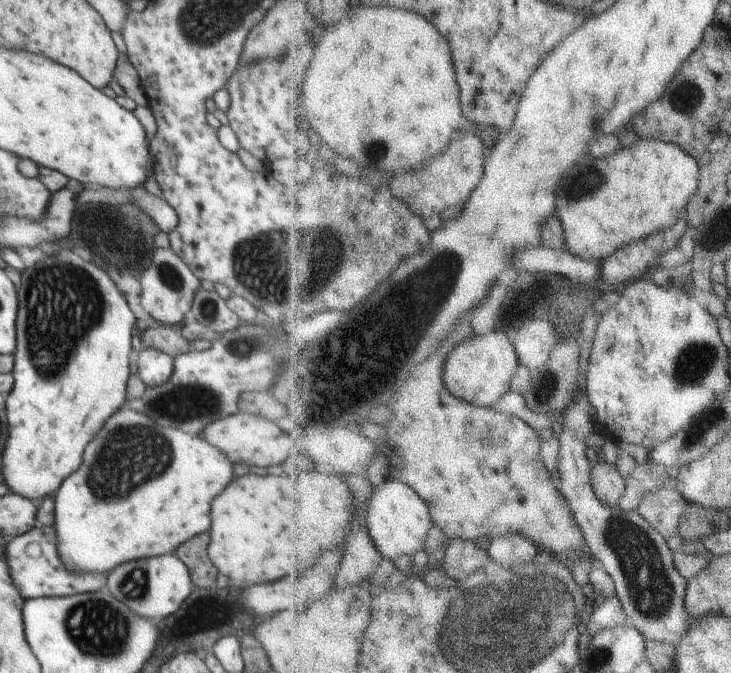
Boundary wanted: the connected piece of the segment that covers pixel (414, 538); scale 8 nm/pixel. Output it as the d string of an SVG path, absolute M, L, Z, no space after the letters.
M390 477L374 490L369 516L364 521L370 526L378 549L386 559L394 562L400 556L414 555L426 550L428 538L436 526L427 500L411 485Z

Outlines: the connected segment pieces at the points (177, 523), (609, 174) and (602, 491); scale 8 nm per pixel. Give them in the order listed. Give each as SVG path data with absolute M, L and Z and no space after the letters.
M122 406L114 416L106 420L98 436L86 446L84 450L84 460L80 468L71 476L63 480L58 491L54 492L55 501L55 532L57 533L57 550L60 559L65 563L69 571L85 572L110 572L122 562L134 561L135 559L144 559L166 554L174 554L177 549L191 540L194 536L211 530L211 503L228 487L228 484L234 479L234 463L222 453L216 446L209 444L198 435L190 436L182 432L180 428L168 428L168 426L152 426L158 424L156 420L148 418L146 414L133 410L130 406Z
M640 139L628 148L605 158L586 154L564 178L560 186L562 214L570 253L589 263L604 262L634 242L669 230L678 224L682 213L701 188L702 166L683 147L659 139Z
M603 457L593 468L591 482L599 500L609 506L617 507L628 490L626 478L622 475L618 464L610 464Z

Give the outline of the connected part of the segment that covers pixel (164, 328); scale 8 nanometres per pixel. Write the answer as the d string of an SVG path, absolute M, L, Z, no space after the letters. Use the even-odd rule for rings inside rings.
M169 325L156 326L148 328L140 334L142 348L152 348L163 351L165 354L175 358L176 356L188 353L193 346L186 341L181 332L176 331Z

